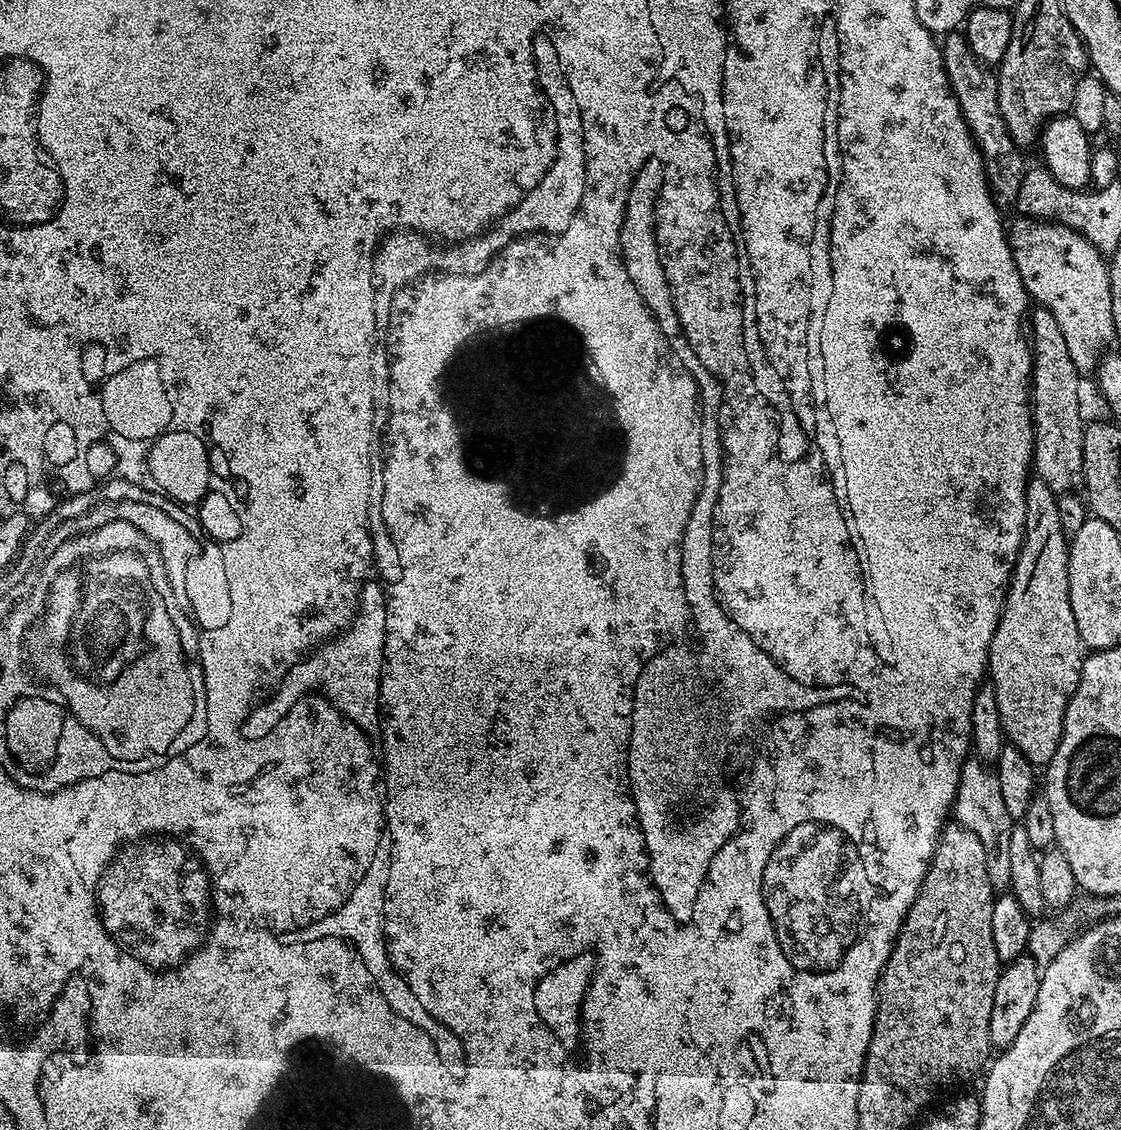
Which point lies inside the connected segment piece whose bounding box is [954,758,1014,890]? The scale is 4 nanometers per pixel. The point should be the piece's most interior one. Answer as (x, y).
(979, 806)

